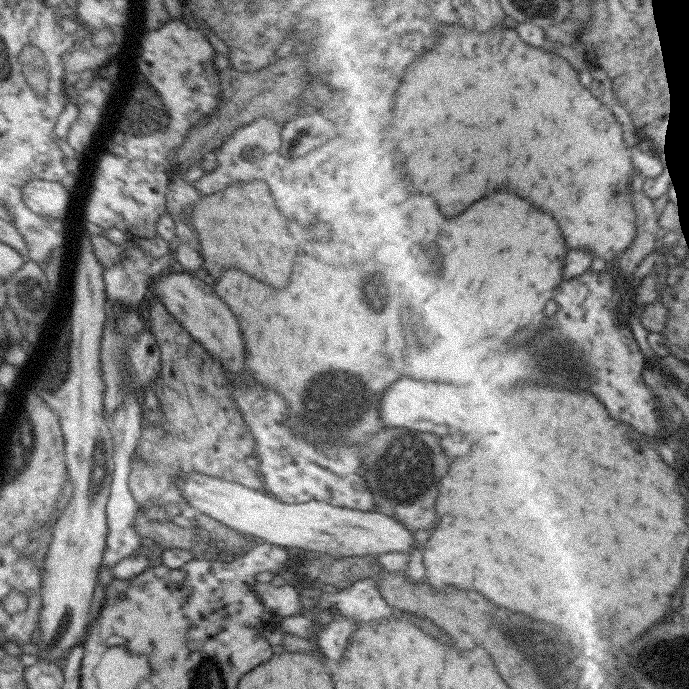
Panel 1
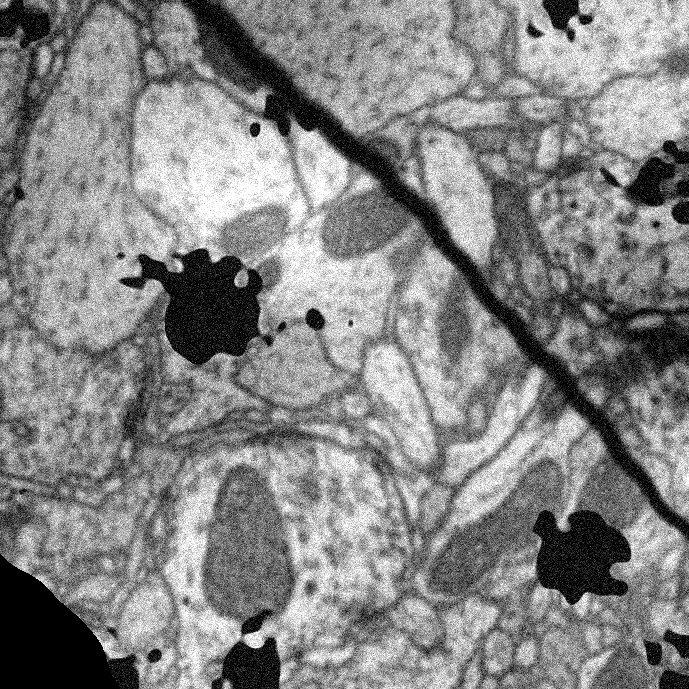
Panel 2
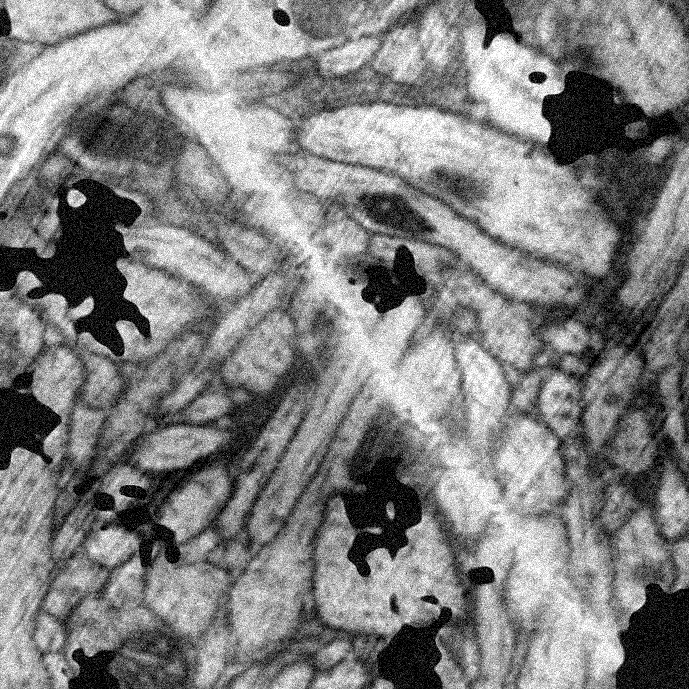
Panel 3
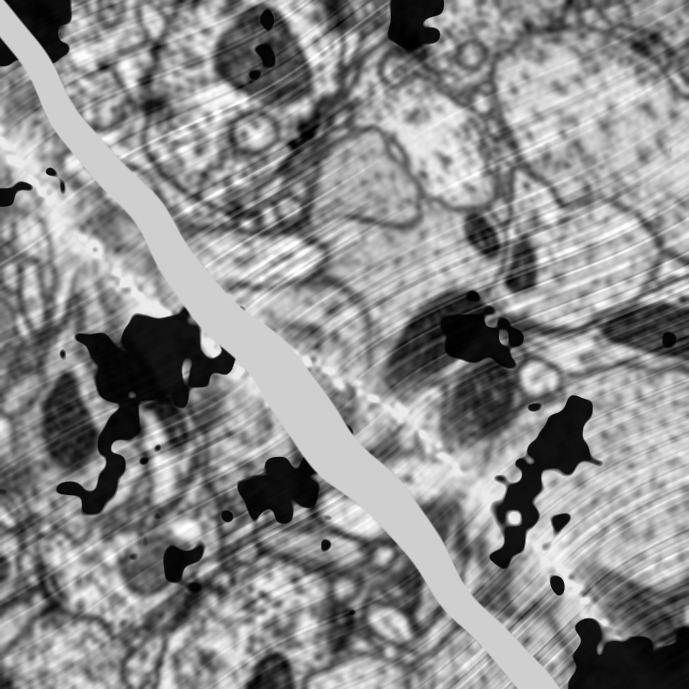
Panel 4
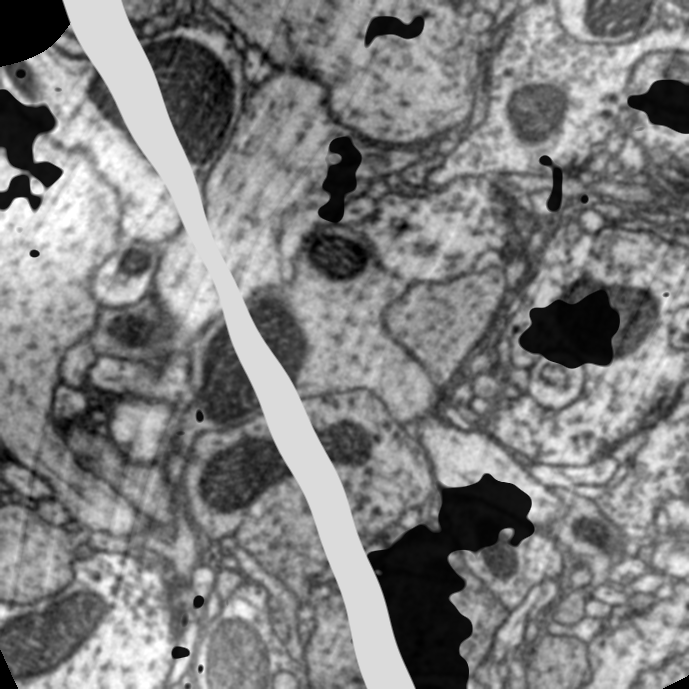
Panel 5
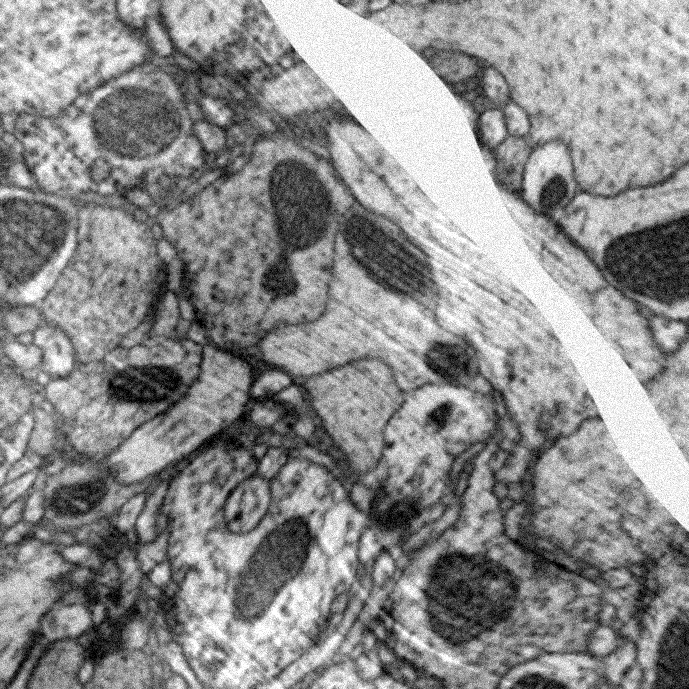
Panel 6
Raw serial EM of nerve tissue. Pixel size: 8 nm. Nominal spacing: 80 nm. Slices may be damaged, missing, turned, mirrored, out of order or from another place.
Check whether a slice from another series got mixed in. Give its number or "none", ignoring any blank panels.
3

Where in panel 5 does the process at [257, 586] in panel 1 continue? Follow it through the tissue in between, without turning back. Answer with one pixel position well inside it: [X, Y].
[27, 484]

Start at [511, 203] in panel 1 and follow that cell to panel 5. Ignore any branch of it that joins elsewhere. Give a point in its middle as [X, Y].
[280, 171]

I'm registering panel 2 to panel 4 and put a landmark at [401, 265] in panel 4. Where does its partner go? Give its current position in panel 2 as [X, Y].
[354, 304]

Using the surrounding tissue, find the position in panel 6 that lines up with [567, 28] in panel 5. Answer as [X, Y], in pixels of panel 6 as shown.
[551, 653]

